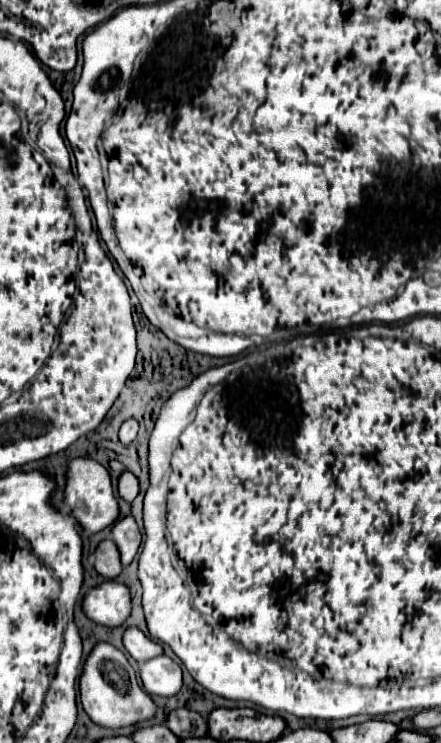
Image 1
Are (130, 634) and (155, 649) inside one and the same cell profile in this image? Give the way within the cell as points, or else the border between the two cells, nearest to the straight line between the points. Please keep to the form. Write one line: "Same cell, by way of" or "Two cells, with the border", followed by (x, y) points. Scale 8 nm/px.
Same cell, by way of (142, 646)

